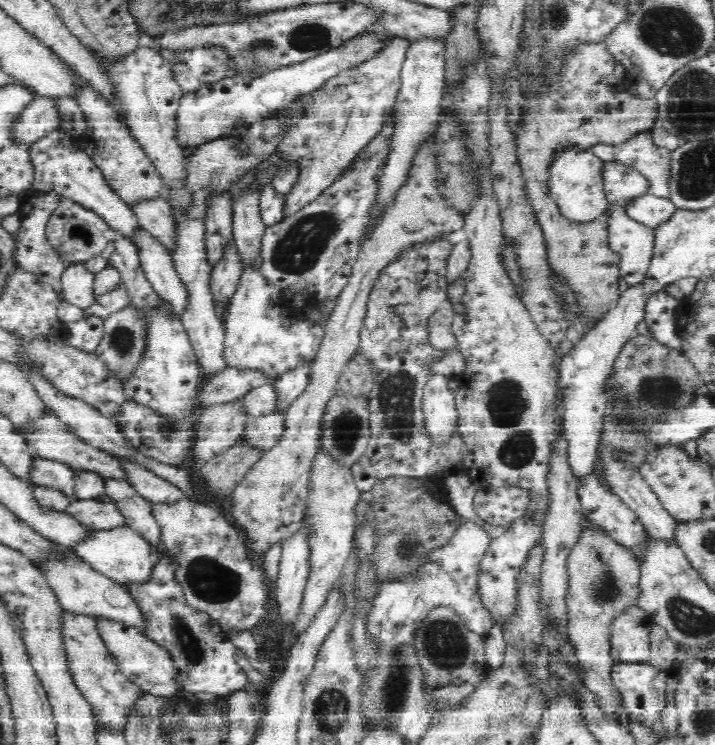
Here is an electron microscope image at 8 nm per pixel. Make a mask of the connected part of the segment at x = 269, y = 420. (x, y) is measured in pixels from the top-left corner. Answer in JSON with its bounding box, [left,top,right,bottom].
[235,413,284,451]

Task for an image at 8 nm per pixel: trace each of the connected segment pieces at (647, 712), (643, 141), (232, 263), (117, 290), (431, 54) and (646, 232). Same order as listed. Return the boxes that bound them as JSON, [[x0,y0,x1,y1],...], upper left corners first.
[[611,662,668,725],[592,129,671,198],[211,242,242,320],[86,282,133,321],[358,39,446,247],[609,205,657,286]]

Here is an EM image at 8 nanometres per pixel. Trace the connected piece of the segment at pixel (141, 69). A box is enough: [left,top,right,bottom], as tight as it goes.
[92,44,186,187]

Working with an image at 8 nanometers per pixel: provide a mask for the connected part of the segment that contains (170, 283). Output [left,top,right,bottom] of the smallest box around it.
[130,225,186,318]

